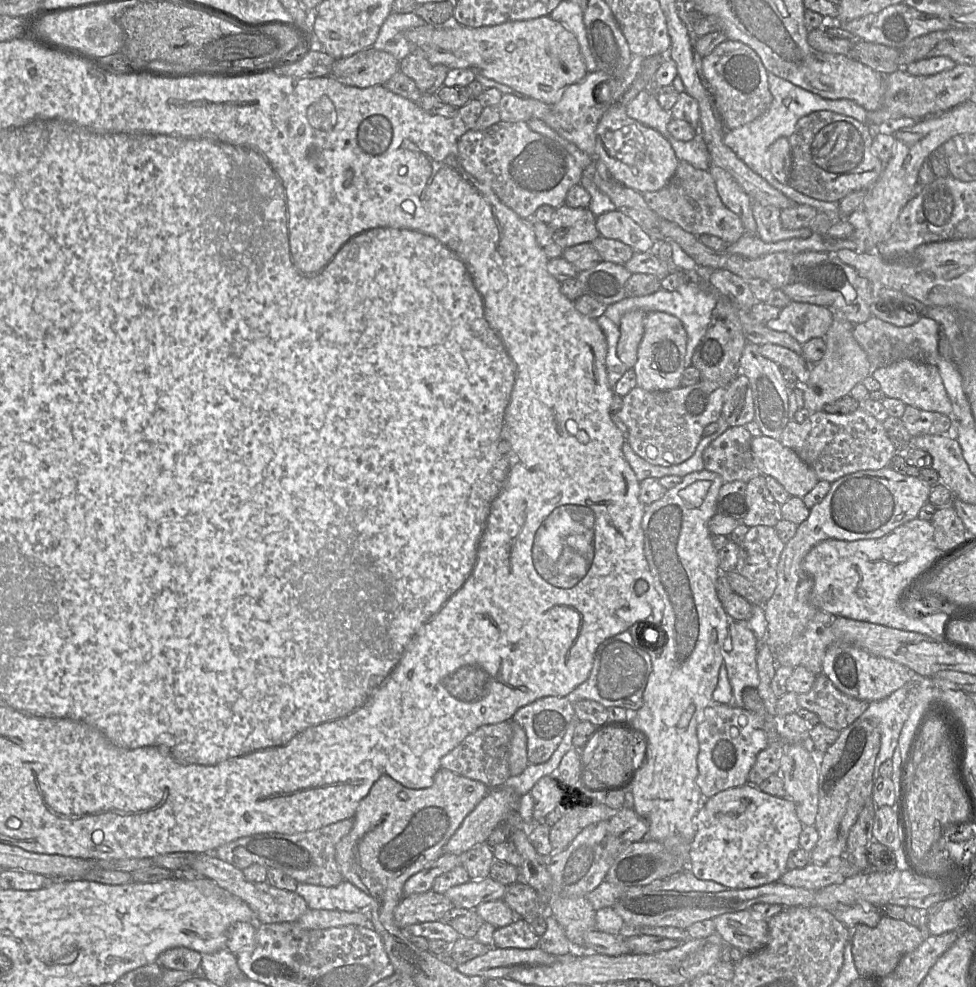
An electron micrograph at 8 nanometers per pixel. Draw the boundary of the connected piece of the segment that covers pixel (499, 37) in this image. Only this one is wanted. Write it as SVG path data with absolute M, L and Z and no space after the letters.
M549 16L479 28L457 24L435 28L430 43L420 47L431 64L471 69L548 105L557 103L568 86L588 73L575 35Z

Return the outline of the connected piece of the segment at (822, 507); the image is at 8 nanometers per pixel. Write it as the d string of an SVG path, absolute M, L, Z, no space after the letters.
M889 467L878 470L861 470L847 474L833 483L826 497L809 509L803 499L791 496L781 505L782 518L796 525L795 535L786 543L780 555L777 566L777 585L771 598L764 605L764 614L767 621L768 643L775 650L781 650L797 639L808 622L815 616L818 609L811 603L810 597L813 581L803 568L803 560L808 552L818 543L826 539L855 541L860 539L880 538L895 528L918 517L921 507L929 501L931 486L917 476L900 474Z

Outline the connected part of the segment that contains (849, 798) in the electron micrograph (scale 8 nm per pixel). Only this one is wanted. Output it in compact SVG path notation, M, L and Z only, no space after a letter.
M856 719L840 731L835 743L818 757L818 812L814 826L819 838L810 852L811 862L825 864L832 858L845 855L850 829L866 802L872 798L872 778L880 746L879 726L867 719Z

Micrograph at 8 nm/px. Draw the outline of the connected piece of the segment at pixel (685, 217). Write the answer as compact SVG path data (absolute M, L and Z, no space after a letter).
M679 161L675 174L664 188L646 192L643 198L661 218L676 223L695 236L714 235L731 245L745 233L740 217L728 209L719 197L709 170L697 169L686 161Z

